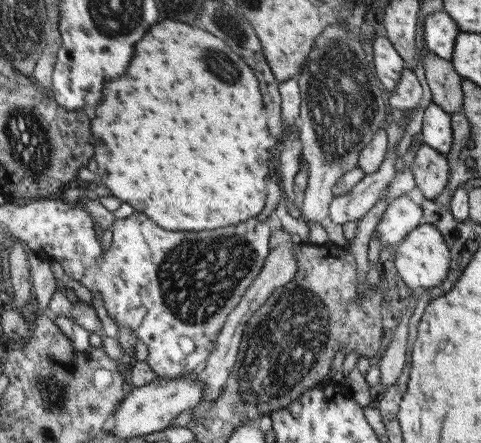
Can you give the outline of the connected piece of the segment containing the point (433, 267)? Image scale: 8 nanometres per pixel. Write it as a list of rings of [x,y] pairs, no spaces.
[[[420,224],[416,229],[408,233],[404,239],[397,244],[395,256],[395,267],[400,279],[410,289],[416,287],[436,287],[448,277],[448,269],[452,263],[452,254],[446,244],[446,239],[436,229],[436,226],[430,224]]]

